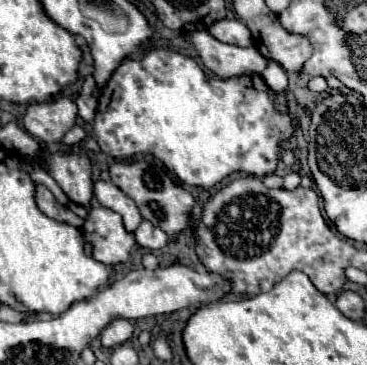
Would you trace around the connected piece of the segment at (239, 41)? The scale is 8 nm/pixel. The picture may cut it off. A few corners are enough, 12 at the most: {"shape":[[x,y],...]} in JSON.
{"shape":[[221,19],[209,27],[215,39],[253,47],[251,31],[239,19]]}

